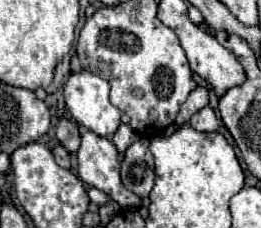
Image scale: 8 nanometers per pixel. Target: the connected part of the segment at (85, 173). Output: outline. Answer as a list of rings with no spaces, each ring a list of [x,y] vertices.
[[[85,131],[81,135],[77,157],[79,157],[77,173],[85,185],[101,189],[117,203],[139,207],[139,197],[131,199],[131,193],[121,183],[119,153],[109,139],[93,131]]]

